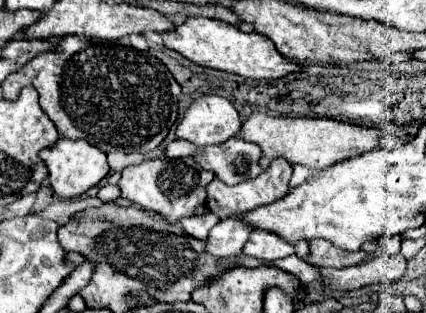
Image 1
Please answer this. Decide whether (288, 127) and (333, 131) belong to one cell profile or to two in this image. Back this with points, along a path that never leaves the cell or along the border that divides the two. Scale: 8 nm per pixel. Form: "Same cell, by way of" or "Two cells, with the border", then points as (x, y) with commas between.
Same cell, by way of (311, 133)

